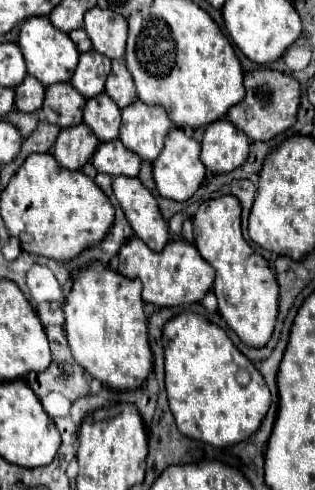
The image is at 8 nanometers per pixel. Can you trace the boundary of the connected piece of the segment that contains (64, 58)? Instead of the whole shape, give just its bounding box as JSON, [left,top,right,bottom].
[17,16,79,86]

